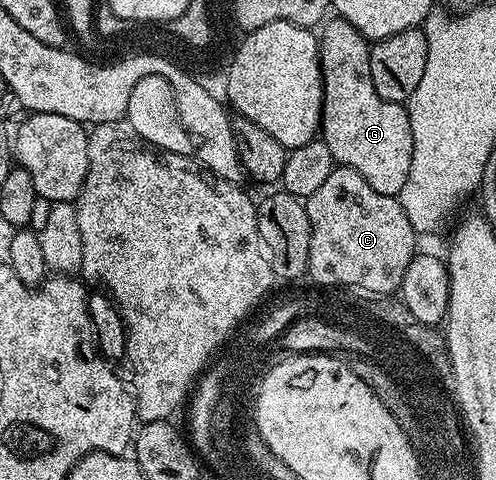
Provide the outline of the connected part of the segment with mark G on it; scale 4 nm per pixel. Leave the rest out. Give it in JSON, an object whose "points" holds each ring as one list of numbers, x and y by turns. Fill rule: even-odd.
{"points":[[333,16,324,23,319,34,321,47,321,84,325,95,321,101,320,137,331,148,334,163,339,166,350,166,375,192,394,196,400,195,403,184,407,184,407,172,411,172,411,120,409,111,400,102,383,100,371,84,371,60,369,59,370,41,359,33,347,20]]}

